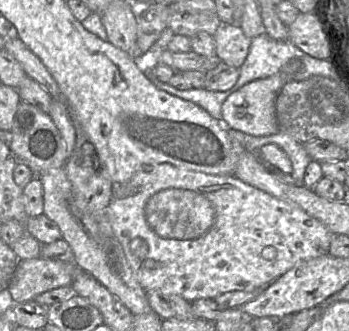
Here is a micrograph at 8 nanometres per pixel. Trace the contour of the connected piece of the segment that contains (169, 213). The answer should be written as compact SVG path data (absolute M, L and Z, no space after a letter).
M169 163L145 164L134 173L129 181L113 183L112 198L104 210L109 217L114 235L120 242L125 257L141 287L145 291L158 290L165 294L175 294L190 302L200 298L214 299L230 291L252 291L259 287L264 291L298 263L328 254L333 237L333 233L322 222L310 216L299 206L276 198L241 181L234 175L207 174L177 168Z

